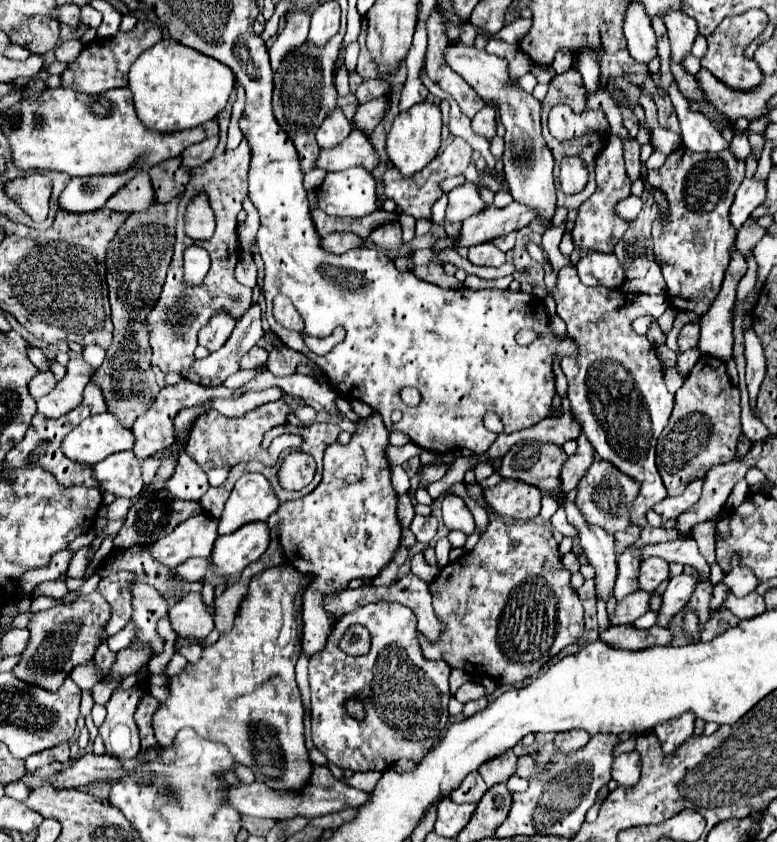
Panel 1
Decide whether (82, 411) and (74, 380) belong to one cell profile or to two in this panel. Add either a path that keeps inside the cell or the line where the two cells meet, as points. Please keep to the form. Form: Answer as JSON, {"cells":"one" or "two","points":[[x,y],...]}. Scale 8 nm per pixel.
{"cells":"two","points":[[37,412],[52,419],[67,415],[72,409],[75,409],[82,403],[84,389],[91,380]]}

